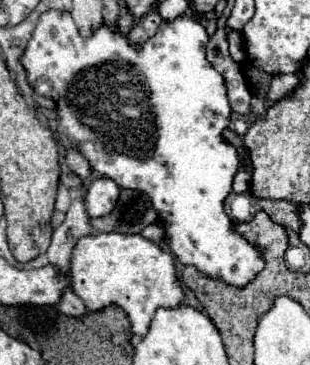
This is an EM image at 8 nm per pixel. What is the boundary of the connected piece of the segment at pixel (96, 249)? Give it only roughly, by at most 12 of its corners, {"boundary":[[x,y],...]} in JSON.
{"boundary":[[143,235],[81,237],[71,289],[119,305],[137,337],[185,299],[173,255]]}

